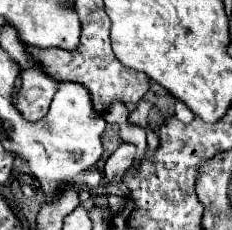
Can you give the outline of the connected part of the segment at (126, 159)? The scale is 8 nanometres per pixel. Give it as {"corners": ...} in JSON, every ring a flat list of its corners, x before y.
{"corners":[[123,143,107,161,105,161,105,175,109,181,119,181,121,175,133,165,137,147,131,143]]}

